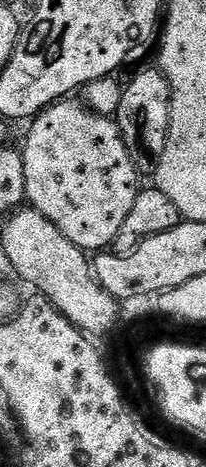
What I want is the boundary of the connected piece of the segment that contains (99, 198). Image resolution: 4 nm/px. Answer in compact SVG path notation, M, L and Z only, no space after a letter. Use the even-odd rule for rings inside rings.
M67 97L47 107L33 120L26 144L20 147L24 161L26 203L38 211L74 247L102 253L113 244L140 190L140 172L124 145L117 122L95 115L81 102Z

